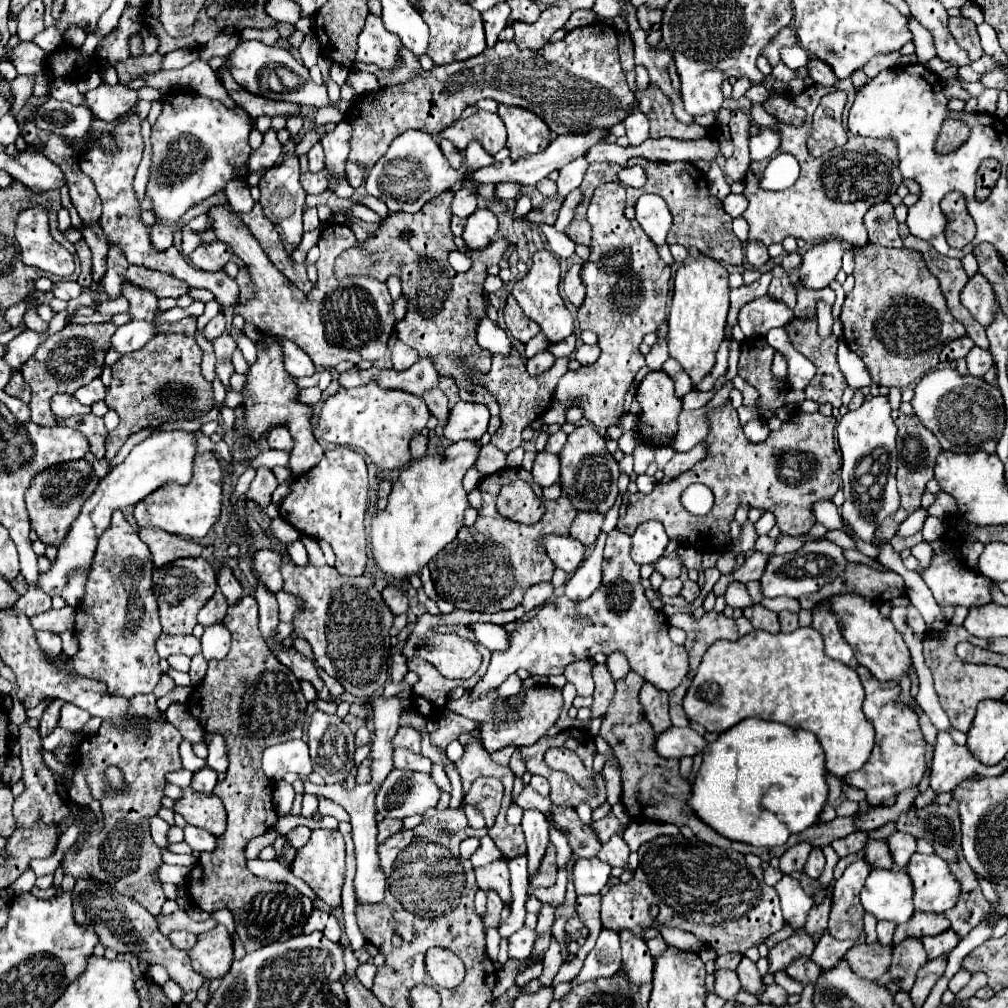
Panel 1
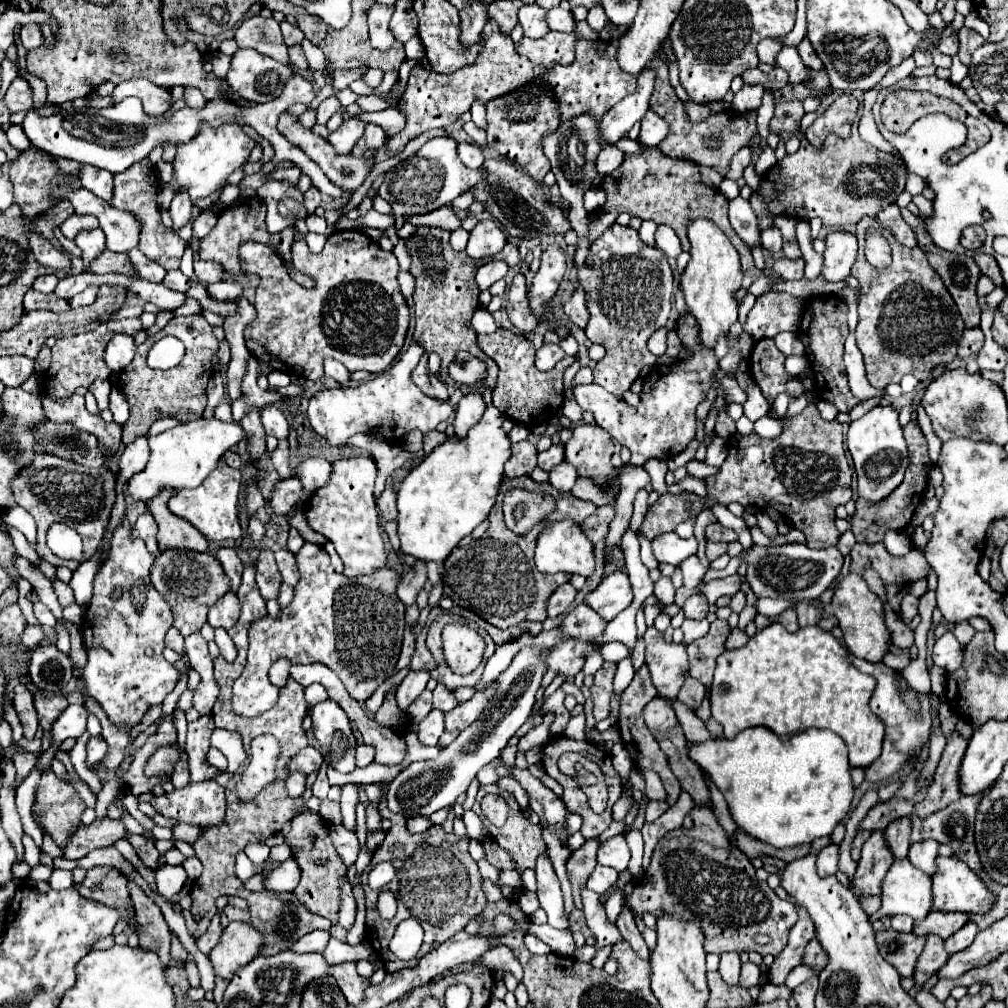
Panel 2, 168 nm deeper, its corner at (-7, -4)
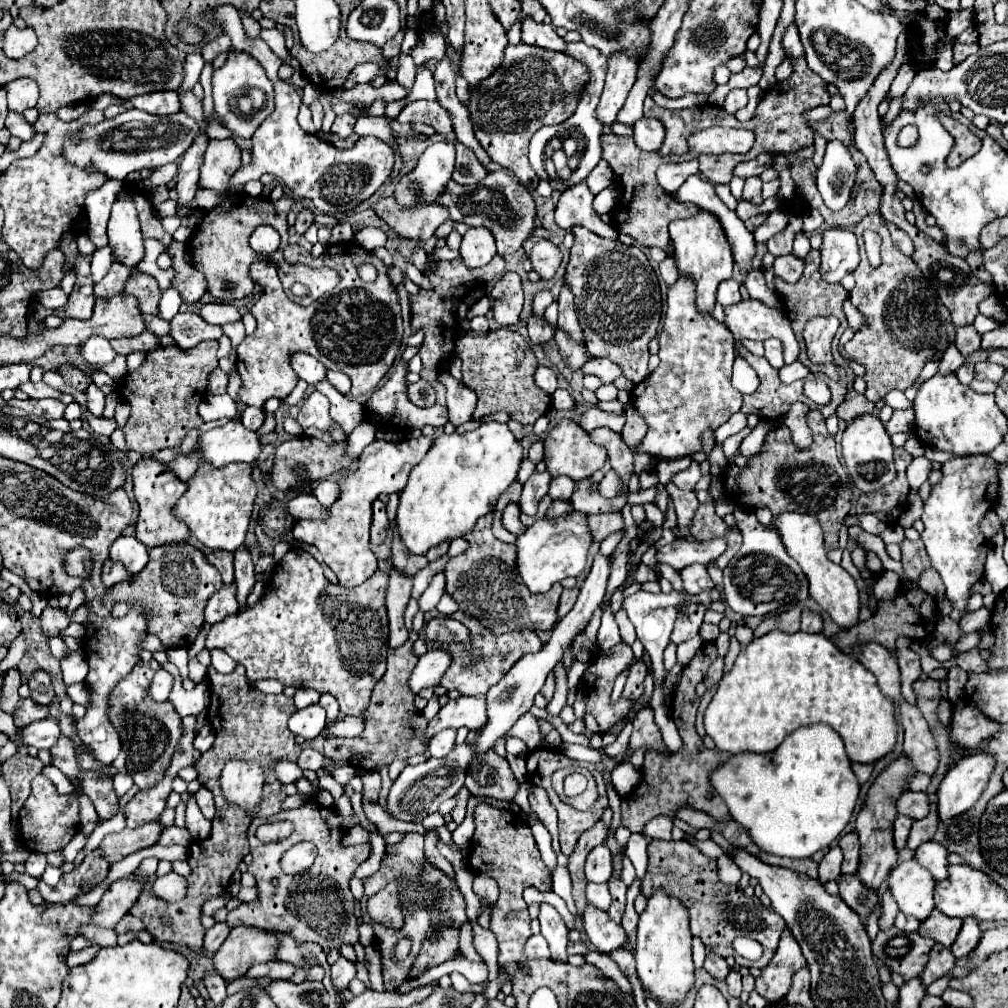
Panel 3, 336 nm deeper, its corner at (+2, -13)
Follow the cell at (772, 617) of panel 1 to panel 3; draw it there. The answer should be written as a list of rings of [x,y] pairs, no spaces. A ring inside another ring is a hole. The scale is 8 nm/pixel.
[[[792,607],[788,611],[782,611],[782,613],[776,613],[776,615],[770,615],[766,617],[754,631],[756,637],[762,637],[774,629],[782,629],[786,633],[796,633],[800,629],[800,613],[802,609],[800,607]]]

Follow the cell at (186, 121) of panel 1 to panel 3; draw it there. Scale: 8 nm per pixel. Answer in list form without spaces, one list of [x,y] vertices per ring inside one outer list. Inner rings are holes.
[[[234,139],[208,141],[204,165],[200,169],[200,187],[226,193],[230,189],[230,177],[240,167],[240,147]]]

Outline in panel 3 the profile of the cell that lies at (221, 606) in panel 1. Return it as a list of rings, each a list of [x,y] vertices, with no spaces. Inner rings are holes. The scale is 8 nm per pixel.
[[[236,583],[224,585],[220,591],[216,591],[206,605],[206,623],[218,623],[226,615],[232,615],[238,611],[238,601],[236,601]]]

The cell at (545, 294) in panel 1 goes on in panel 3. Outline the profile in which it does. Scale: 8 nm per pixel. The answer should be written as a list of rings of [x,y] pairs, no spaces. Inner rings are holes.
[[[542,239],[538,241],[534,247],[532,247],[532,253],[530,253],[530,261],[534,265],[534,271],[540,273],[542,279],[552,279],[556,269],[560,267],[562,263],[562,251],[558,249],[558,245],[554,245],[552,241],[548,239]]]

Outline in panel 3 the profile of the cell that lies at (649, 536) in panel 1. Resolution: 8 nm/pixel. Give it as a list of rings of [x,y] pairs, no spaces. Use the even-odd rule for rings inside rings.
[[[676,539],[670,545],[664,545],[656,557],[658,563],[668,563],[676,571],[692,565],[692,563],[710,563],[718,559],[726,551],[728,543],[726,539],[710,539],[710,541],[686,541],[686,539]]]

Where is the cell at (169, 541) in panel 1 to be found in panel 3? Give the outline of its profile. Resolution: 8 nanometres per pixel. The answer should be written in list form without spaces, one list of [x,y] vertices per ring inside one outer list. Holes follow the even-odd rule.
[[[144,457],[132,467],[134,479],[134,495],[140,505],[140,517],[136,523],[136,539],[142,541],[146,547],[158,547],[164,543],[180,543],[188,541],[188,527],[174,515],[174,507],[178,499],[186,493],[188,485],[182,483],[164,463]]]

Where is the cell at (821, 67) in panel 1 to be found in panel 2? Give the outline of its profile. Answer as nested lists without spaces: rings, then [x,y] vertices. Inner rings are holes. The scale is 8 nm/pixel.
[[[803,38],[803,42],[801,42],[797,48],[799,48],[799,54],[801,54],[803,62],[805,62],[811,70],[823,70],[823,64],[819,62],[819,58],[817,58],[811,42],[807,42],[807,38]]]

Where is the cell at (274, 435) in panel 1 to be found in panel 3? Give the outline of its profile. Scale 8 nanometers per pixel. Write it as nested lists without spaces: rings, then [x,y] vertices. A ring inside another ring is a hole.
[[[246,407],[242,411],[240,421],[242,421],[244,427],[248,427],[252,431],[258,431],[262,427],[262,423],[264,423],[264,411],[262,409],[256,409],[256,407]]]

